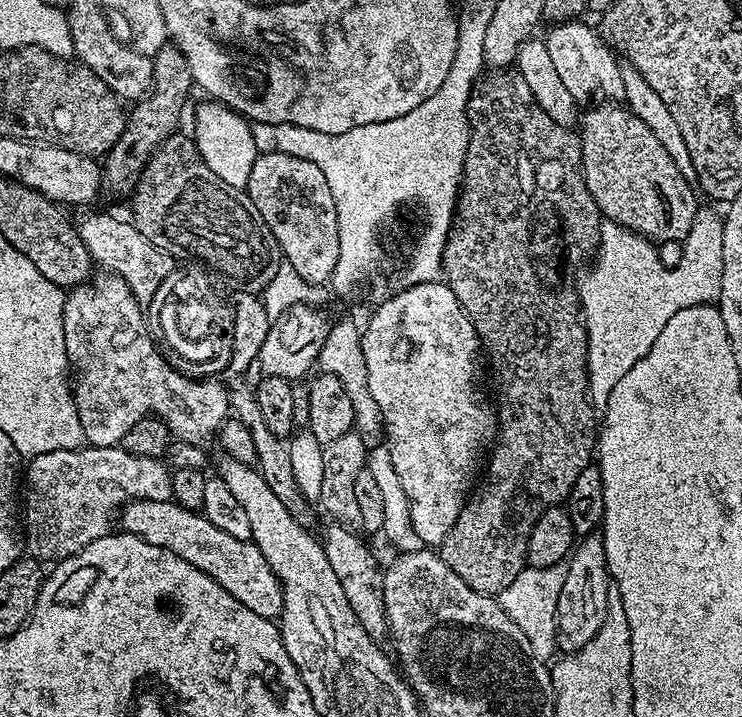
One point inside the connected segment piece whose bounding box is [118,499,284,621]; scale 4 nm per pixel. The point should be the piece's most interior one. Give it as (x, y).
(237, 565)

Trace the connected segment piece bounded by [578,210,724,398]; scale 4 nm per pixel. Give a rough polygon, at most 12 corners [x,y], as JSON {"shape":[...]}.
{"shape":[[724,221],[684,264],[601,223],[578,280],[588,391],[607,397],[678,310],[719,301]]}

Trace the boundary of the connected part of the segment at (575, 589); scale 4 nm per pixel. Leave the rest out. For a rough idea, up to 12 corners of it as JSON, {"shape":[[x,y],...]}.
{"shape":[[579,537],[566,561],[556,642],[586,646],[606,618],[604,537]]}

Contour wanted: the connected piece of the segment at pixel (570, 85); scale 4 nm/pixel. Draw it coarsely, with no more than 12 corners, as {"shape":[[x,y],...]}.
{"shape":[[553,23],[544,45],[577,102],[623,97],[593,25]]}

